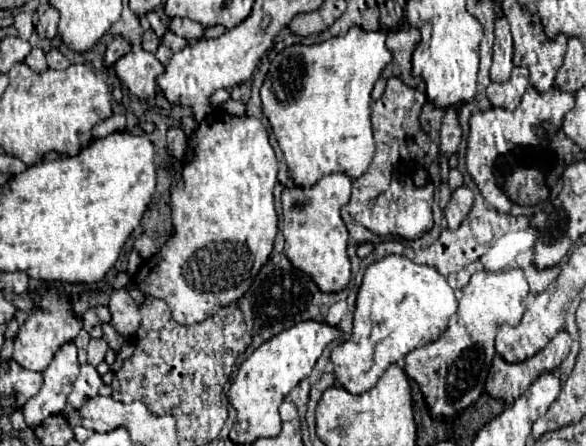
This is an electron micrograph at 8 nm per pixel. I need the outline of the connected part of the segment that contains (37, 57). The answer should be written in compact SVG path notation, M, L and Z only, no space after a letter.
M37 47L37 49L33 49L27 57L25 57L25 63L29 65L29 67L33 67L33 71L45 71L47 69L47 63L45 63L45 53Z

